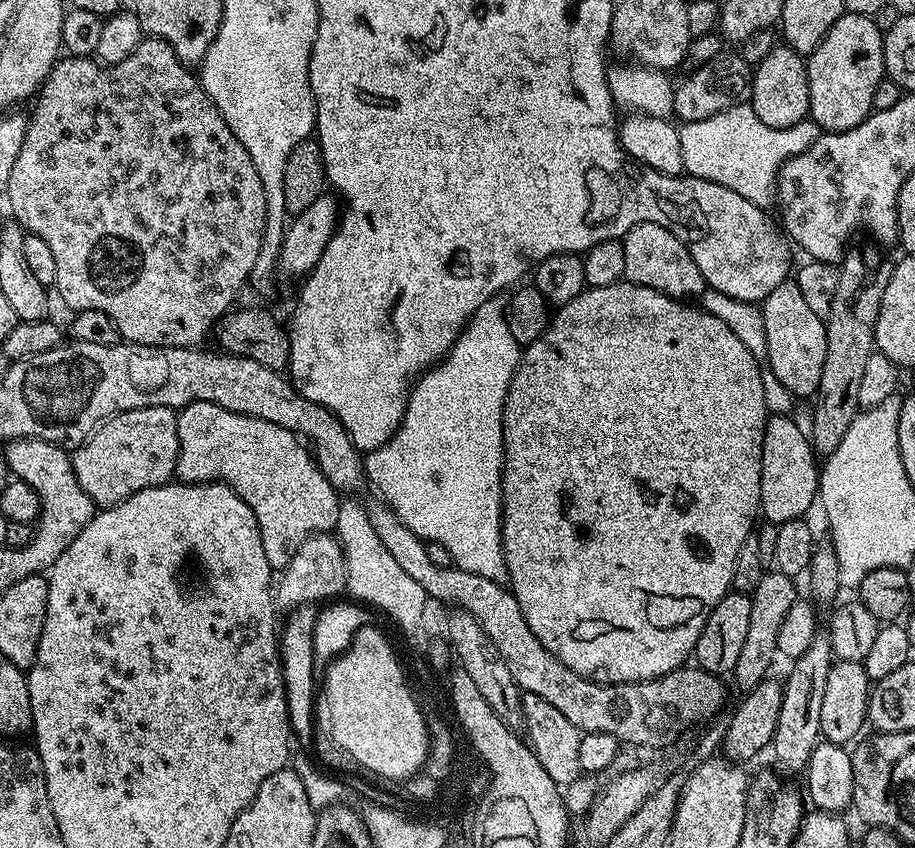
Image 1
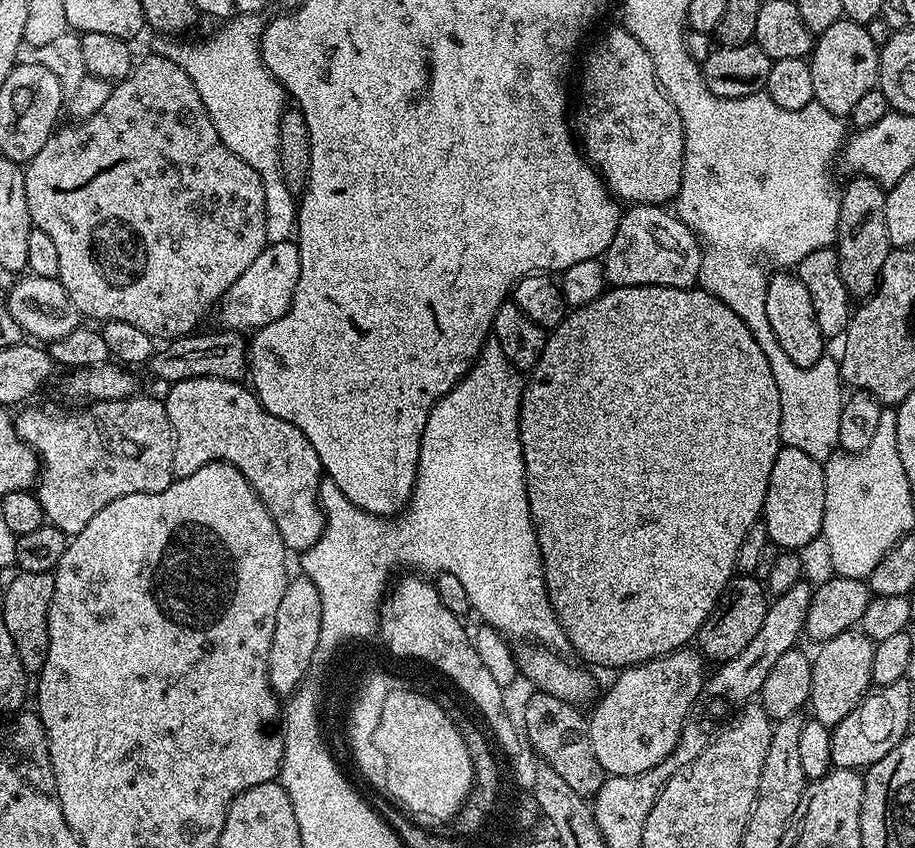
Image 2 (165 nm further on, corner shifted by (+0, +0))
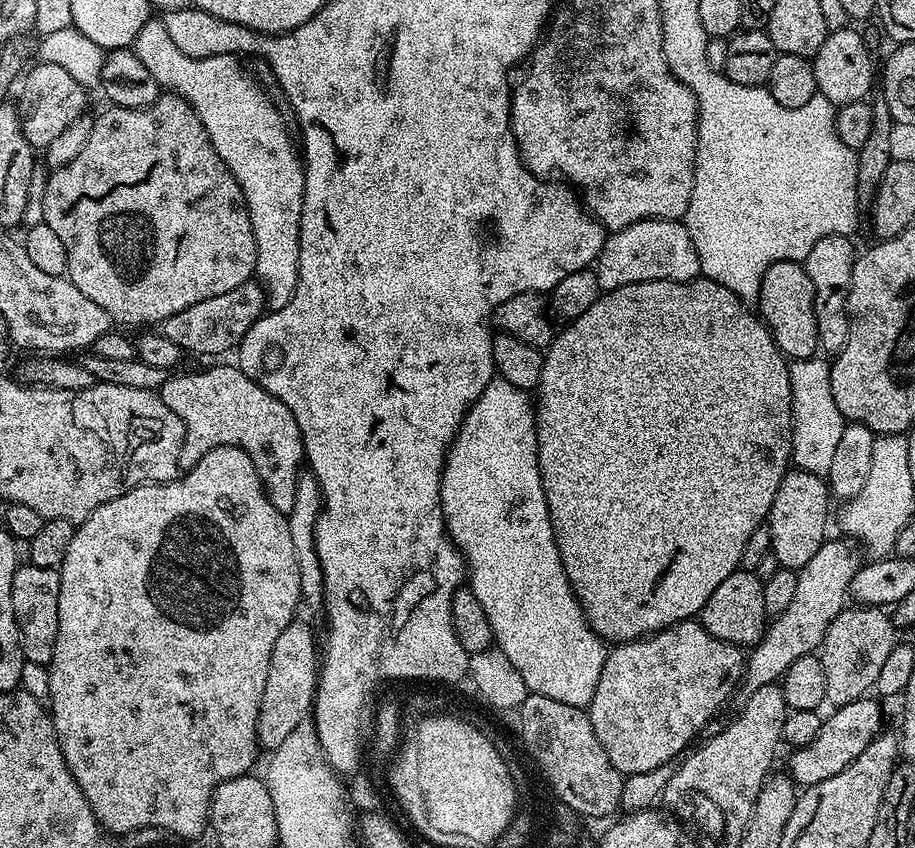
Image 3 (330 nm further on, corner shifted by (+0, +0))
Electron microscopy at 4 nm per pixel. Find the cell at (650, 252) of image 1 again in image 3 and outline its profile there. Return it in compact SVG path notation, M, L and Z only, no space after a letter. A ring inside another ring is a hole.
M639 220L625 228L617 228L605 239L600 255L594 261L594 271L601 289L605 292L618 286L630 286L638 282L654 282L655 280L673 280L686 282L697 279L701 275L698 262L698 250L694 250L694 242L680 220Z

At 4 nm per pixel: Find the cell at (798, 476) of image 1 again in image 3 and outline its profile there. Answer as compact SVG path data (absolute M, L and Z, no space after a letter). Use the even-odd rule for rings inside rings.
M793 467L778 486L772 508L768 511L766 526L772 535L772 551L782 568L799 570L818 554L823 546L828 528L828 500L830 489L825 477L815 476L806 470Z

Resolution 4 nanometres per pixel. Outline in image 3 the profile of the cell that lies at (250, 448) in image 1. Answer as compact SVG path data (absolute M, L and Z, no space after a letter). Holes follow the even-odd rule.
M224 364L221 368L208 368L205 372L188 372L185 376L169 375L158 390L160 400L184 423L184 441L180 451L181 469L193 468L210 450L218 446L234 446L244 449L244 453L254 462L264 493L270 498L274 510L287 514L294 510L294 497L298 491L298 478L305 463L304 443L294 422L294 414L278 398L274 398L258 382L250 379L238 366L232 368Z

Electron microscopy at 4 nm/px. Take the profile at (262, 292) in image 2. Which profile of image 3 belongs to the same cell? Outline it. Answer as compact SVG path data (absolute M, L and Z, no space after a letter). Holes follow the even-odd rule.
M251 279L242 286L234 286L234 290L226 290L226 294L218 294L218 298L206 298L202 302L194 302L194 306L186 306L186 310L178 314L170 314L170 318L160 321L158 331L170 338L170 342L180 345L185 353L216 356L231 348L233 351L250 326L265 312L264 289L255 279Z

